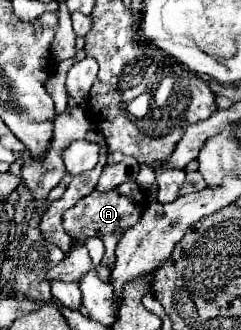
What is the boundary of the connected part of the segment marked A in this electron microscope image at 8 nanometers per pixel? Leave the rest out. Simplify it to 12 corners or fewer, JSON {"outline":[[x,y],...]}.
{"outline":[[136,181],[92,191],[64,213],[74,243],[104,241],[102,265],[144,213]]}

